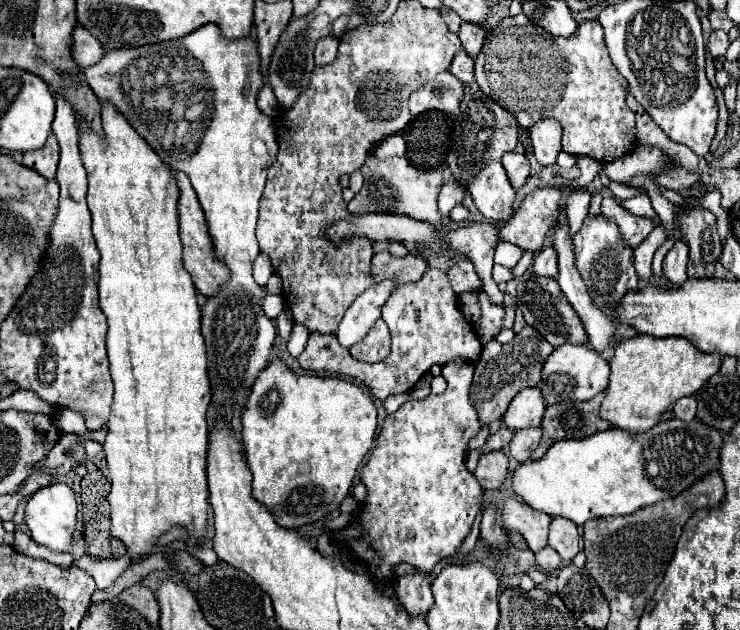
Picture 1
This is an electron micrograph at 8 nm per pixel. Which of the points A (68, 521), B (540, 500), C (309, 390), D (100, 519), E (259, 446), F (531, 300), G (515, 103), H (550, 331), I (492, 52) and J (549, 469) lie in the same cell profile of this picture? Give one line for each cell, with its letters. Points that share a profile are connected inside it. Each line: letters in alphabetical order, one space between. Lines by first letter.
A
B J
C E
D
F H
G I

